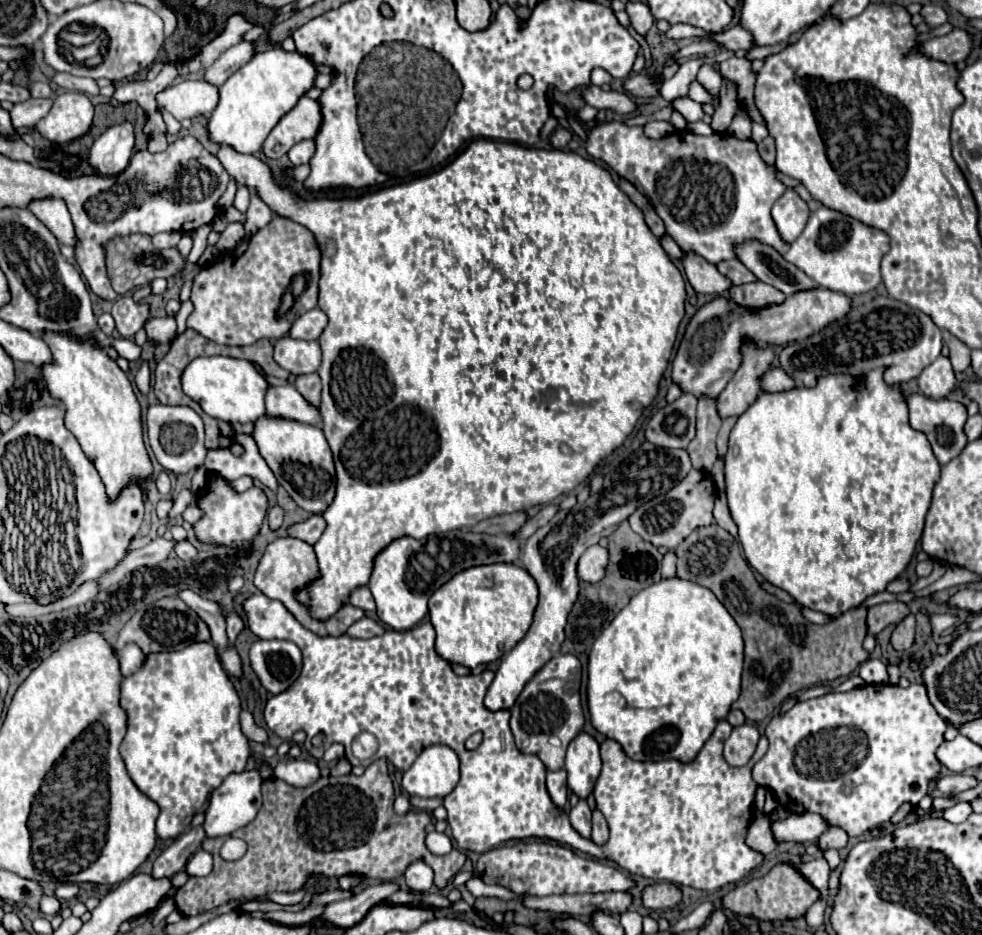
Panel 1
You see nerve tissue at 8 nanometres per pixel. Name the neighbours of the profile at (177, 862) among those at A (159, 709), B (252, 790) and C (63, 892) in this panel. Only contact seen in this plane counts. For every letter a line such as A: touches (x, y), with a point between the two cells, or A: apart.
A: touches (179, 835)
B: touches (204, 830)
C: apart

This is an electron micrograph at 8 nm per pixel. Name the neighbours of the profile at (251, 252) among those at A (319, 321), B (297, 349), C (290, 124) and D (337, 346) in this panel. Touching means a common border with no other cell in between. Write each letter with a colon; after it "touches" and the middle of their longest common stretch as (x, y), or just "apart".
A: touches (299, 316)
B: touches (281, 336)
C: apart
D: touches (316, 243)

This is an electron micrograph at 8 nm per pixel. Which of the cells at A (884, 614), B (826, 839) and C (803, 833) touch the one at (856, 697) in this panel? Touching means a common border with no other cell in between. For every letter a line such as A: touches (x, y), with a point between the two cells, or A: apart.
A: apart
B: touches (841, 828)
C: touches (814, 813)

